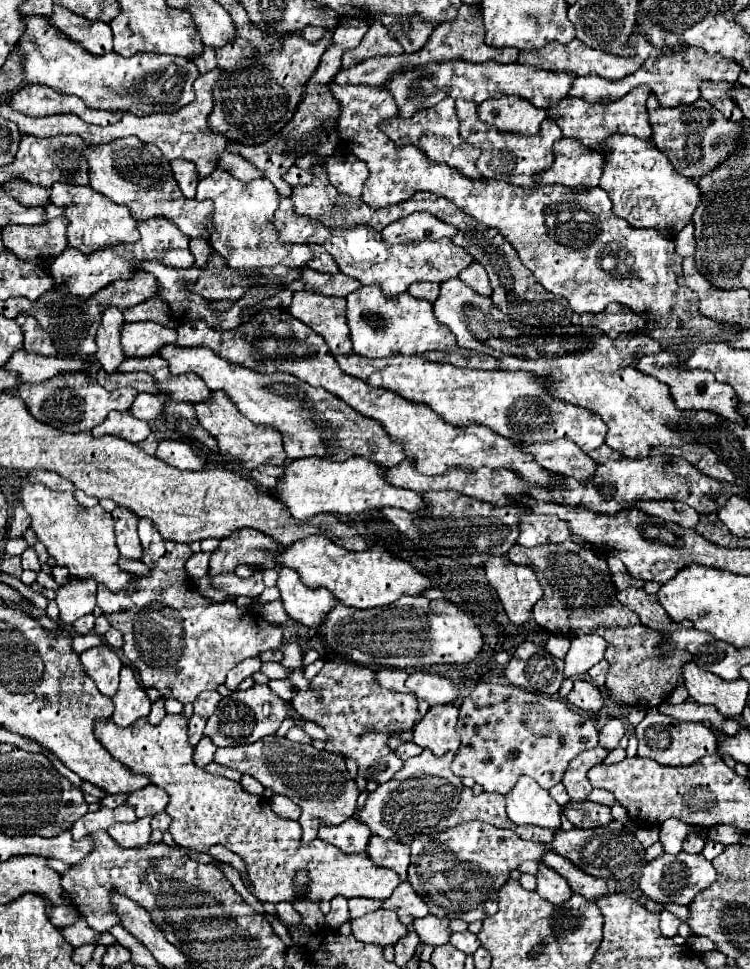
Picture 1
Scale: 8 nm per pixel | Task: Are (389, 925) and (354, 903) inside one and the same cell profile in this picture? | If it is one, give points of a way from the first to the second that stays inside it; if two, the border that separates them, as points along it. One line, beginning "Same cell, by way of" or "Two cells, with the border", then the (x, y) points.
Two cells, with the border (352, 919), (361, 918), (361, 916), (365, 916), (365, 914), (368, 913), (373, 913), (375, 912), (375, 910), (380, 910), (382, 907)

